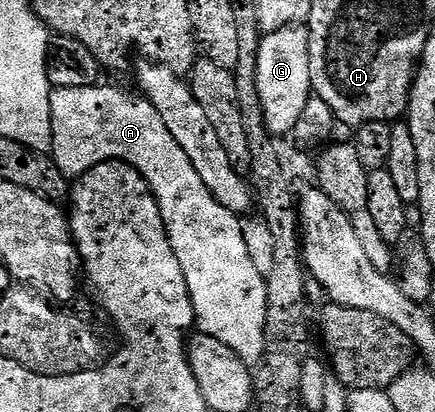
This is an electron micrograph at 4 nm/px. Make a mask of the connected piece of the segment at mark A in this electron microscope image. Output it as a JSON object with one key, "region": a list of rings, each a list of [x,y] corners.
{"region":[[[97,84],[86,88],[62,88],[61,90],[53,89],[52,99],[50,100],[50,112],[52,113],[52,149],[50,153],[52,158],[58,164],[58,168],[62,168],[62,172],[70,180],[79,179],[81,174],[85,174],[86,171],[94,169],[95,166],[103,162],[129,162],[148,181],[148,187],[151,188],[152,195],[156,198],[158,208],[162,212],[162,220],[164,221],[170,244],[174,248],[174,256],[178,256],[178,264],[182,264],[182,276],[186,276],[186,288],[190,288],[190,300],[194,304],[194,312],[196,313],[195,329],[206,336],[214,336],[214,340],[226,344],[226,348],[234,348],[234,352],[238,352],[238,356],[248,367],[259,367],[260,363],[264,361],[266,288],[268,284],[261,267],[259,270],[256,267],[255,260],[252,259],[252,250],[248,247],[247,240],[244,239],[243,228],[240,227],[241,219],[224,208],[214,198],[210,188],[206,188],[206,184],[202,182],[202,176],[198,176],[198,171],[194,168],[194,164],[190,164],[190,156],[186,156],[186,152],[182,152],[182,148],[178,148],[178,140],[174,140],[174,136],[170,136],[170,128],[166,128],[166,124],[162,124],[162,116],[158,116],[158,112],[152,107],[147,98],[143,96],[135,98],[134,95],[127,94],[126,91],[119,90],[116,86],[104,85]]]}

